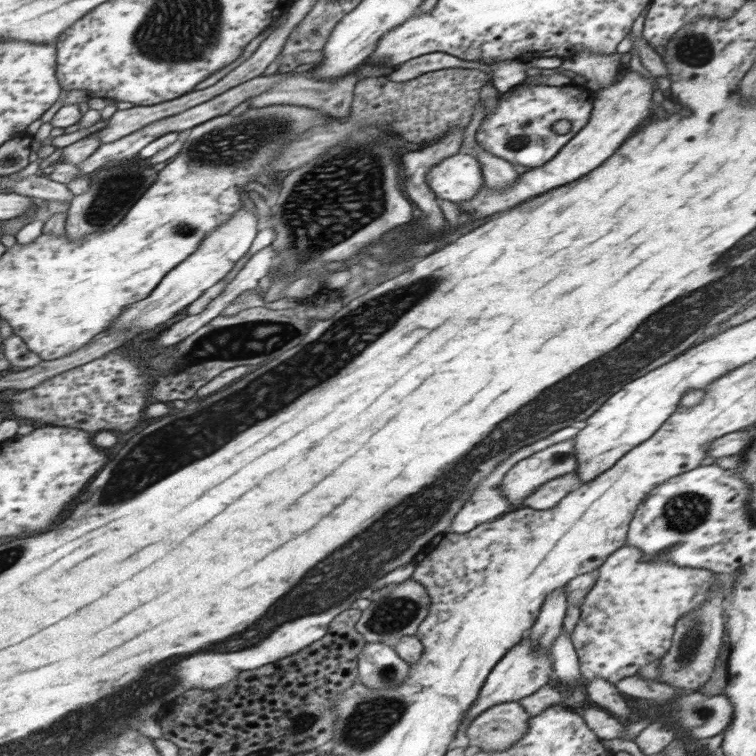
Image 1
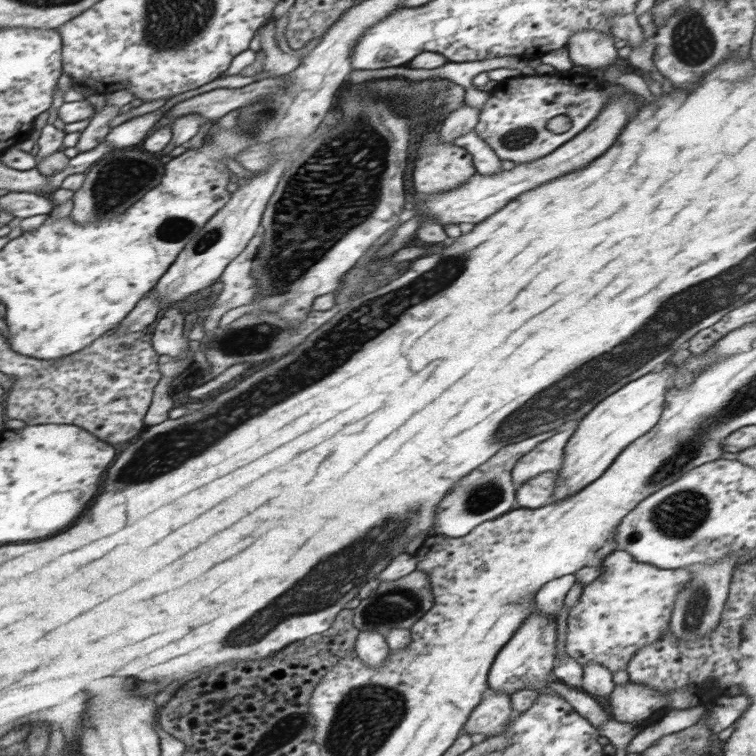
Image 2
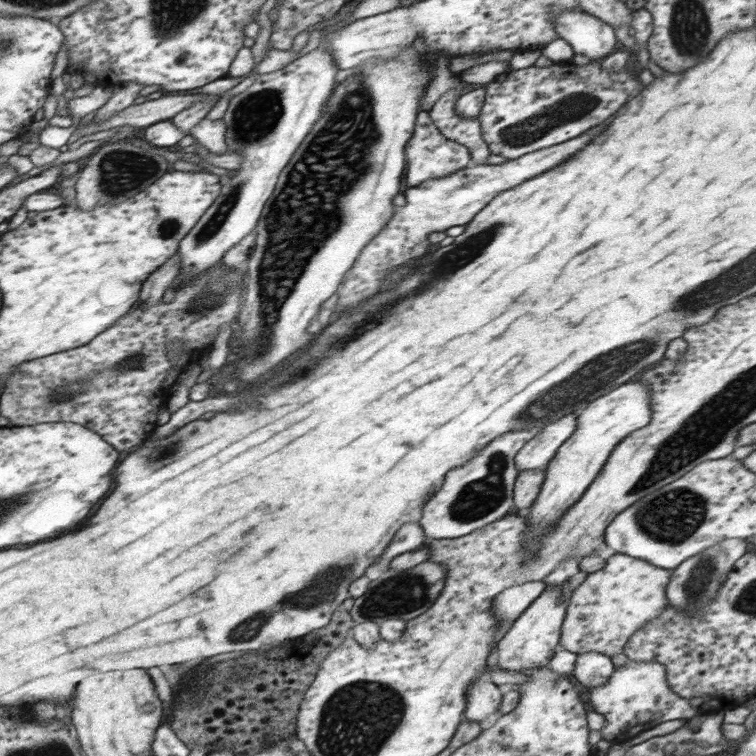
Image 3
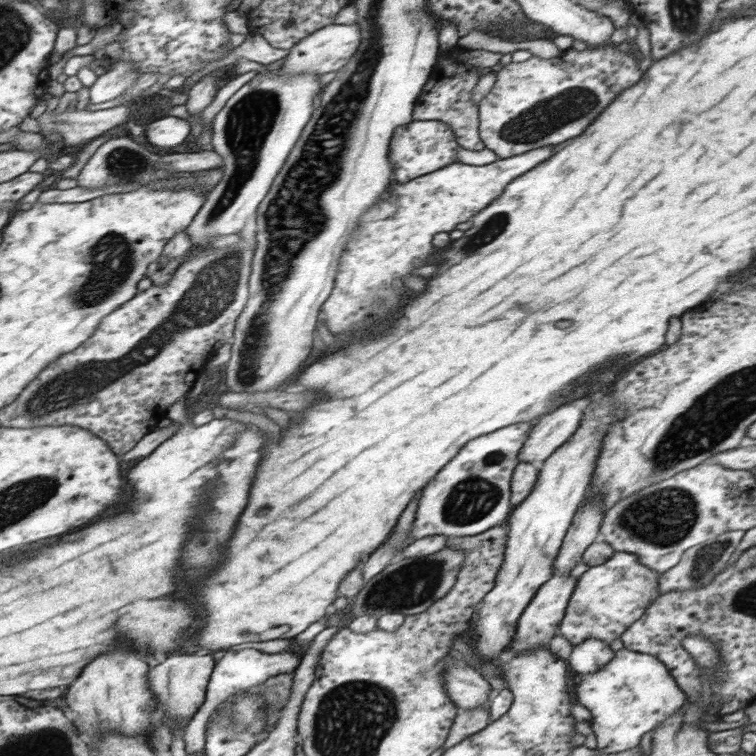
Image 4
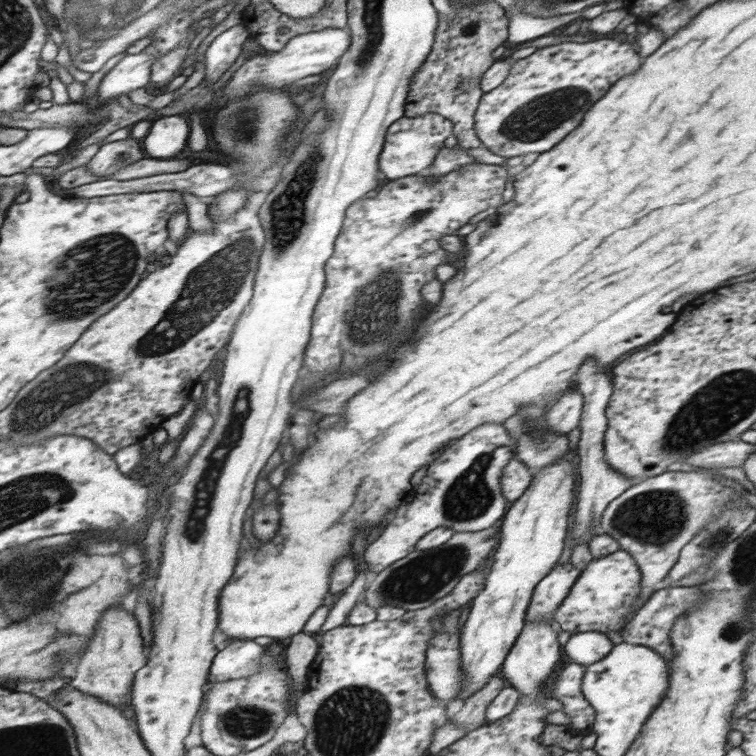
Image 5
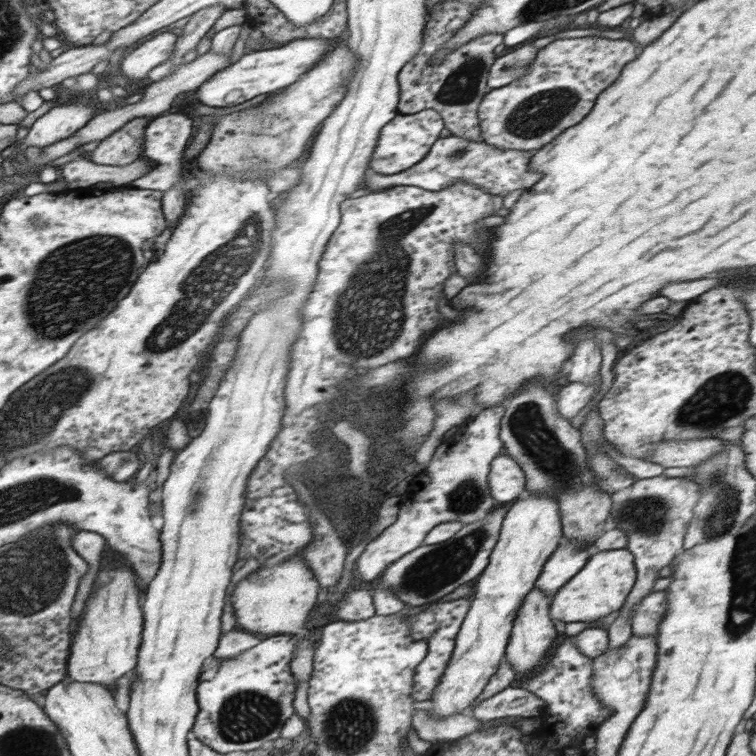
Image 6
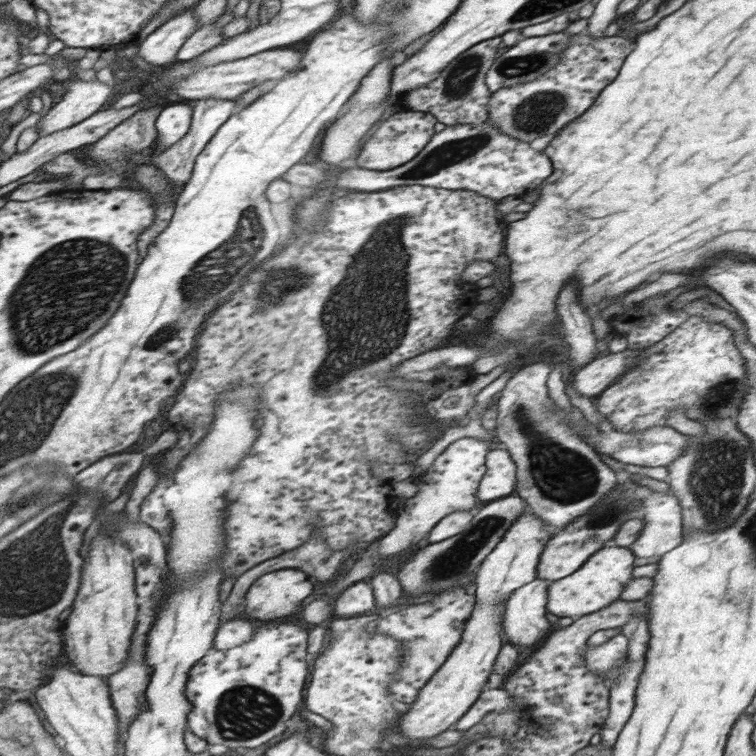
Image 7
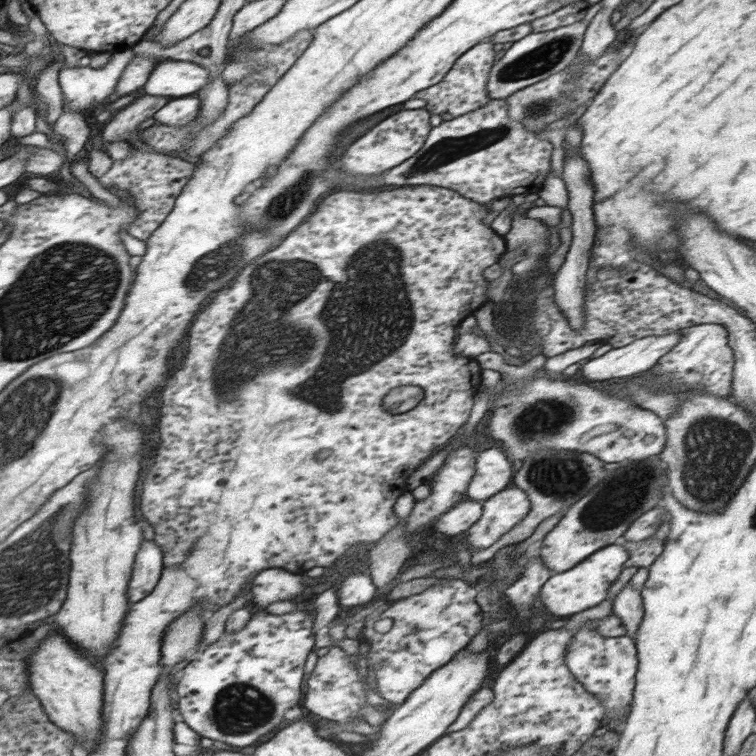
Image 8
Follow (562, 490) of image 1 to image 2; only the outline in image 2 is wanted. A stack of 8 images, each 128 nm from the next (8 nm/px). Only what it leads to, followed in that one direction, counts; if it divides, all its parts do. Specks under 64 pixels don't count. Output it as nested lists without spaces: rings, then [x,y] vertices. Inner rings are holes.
[[[544,471],[517,487],[515,505],[519,508],[540,509],[551,504],[558,481],[558,471]]]

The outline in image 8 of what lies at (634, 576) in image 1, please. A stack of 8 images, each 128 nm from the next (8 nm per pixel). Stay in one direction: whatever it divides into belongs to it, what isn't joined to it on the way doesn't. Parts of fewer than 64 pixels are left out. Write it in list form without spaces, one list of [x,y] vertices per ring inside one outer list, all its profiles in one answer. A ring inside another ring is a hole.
[[[621,541],[614,545],[602,547],[570,570],[554,573],[542,585],[538,598],[539,607],[547,609],[557,616],[571,617],[577,612],[588,610],[588,608],[600,604],[608,596],[610,585],[622,573],[628,557],[630,557],[630,554],[628,554],[628,550],[624,548]]]

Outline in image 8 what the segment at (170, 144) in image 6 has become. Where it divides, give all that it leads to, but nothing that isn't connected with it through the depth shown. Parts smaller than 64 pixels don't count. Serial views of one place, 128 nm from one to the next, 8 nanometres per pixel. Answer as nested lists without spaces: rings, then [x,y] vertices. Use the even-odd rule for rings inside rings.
[[[190,94],[172,98],[154,114],[154,120],[166,125],[182,127],[192,119],[196,119],[198,112],[200,112],[200,97],[197,94]]]

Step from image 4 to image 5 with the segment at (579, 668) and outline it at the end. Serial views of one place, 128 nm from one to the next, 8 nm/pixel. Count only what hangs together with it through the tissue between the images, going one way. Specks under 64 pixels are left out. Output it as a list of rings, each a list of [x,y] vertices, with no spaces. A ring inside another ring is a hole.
[[[584,631],[571,635],[564,649],[568,658],[587,667],[606,657],[613,646],[614,644],[606,633]]]

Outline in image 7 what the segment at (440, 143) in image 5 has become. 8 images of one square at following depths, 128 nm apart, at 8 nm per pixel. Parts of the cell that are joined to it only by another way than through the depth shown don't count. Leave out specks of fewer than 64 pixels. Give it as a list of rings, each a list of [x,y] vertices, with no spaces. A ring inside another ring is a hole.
[[[401,110],[391,115],[362,146],[356,164],[366,170],[392,170],[412,160],[434,135],[437,118],[418,111]]]

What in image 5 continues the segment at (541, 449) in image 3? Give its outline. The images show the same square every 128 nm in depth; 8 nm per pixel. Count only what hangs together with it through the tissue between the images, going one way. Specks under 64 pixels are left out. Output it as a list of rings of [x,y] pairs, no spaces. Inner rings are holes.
[[[576,389],[565,392],[548,410],[546,423],[554,433],[568,434],[580,424],[584,397]]]

